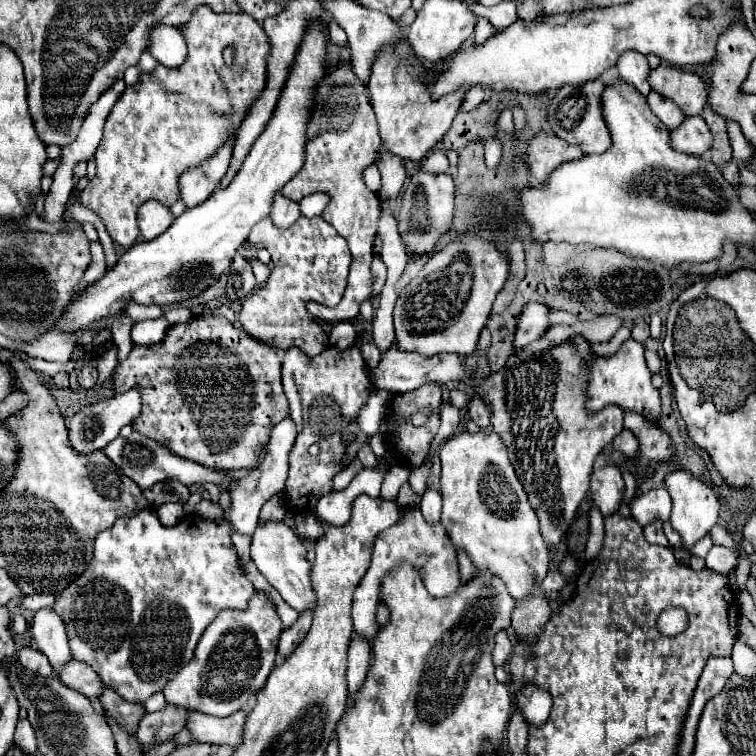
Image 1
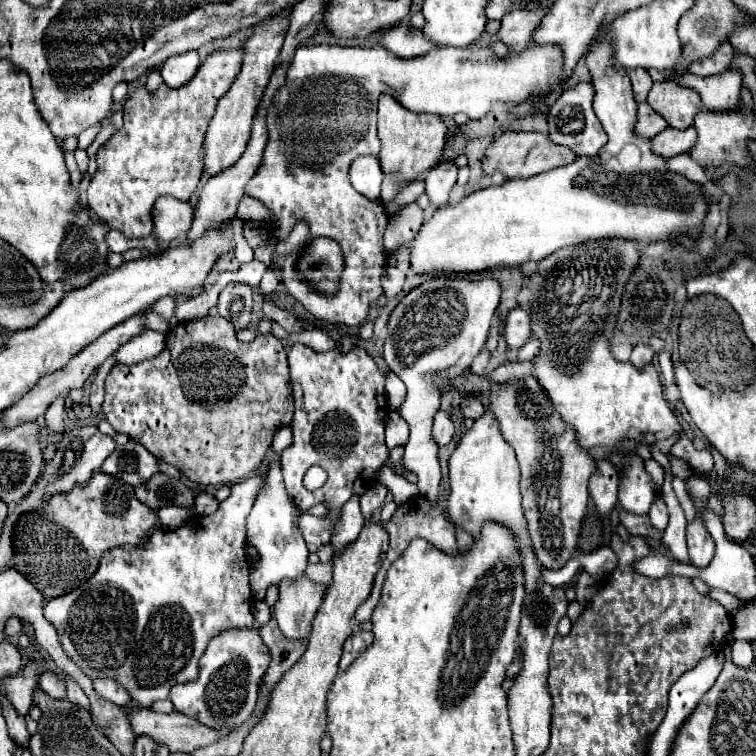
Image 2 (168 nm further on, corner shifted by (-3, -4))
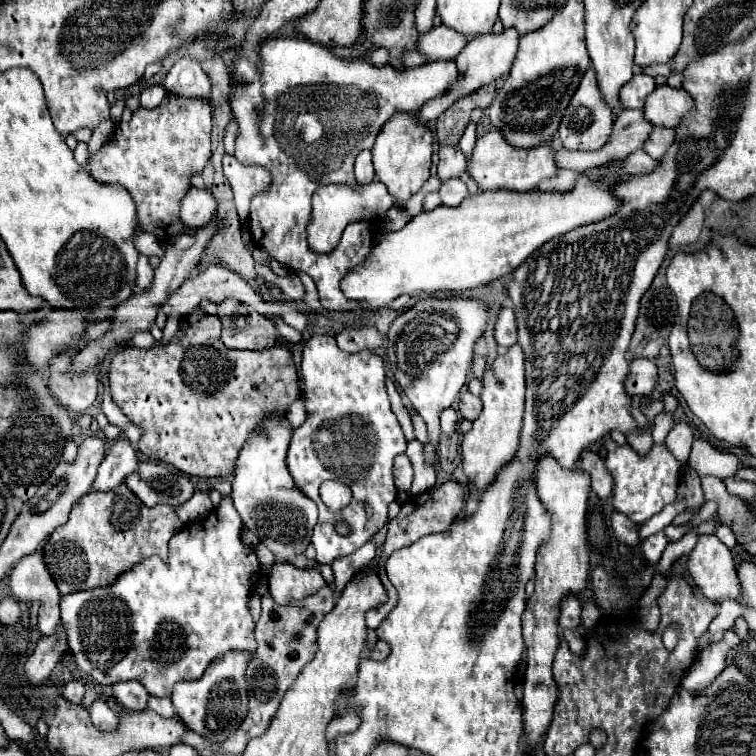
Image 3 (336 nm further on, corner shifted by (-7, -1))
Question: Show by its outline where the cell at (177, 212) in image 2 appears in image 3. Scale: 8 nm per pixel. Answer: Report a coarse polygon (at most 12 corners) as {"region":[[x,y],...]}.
{"region":[[192,187],[180,217],[192,229],[206,227],[218,213],[214,195]]}

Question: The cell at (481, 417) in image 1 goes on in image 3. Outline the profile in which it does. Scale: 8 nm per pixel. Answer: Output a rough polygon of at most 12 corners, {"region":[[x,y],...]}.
{"region":[[464,391],[458,413],[474,421],[482,411],[480,397]]}

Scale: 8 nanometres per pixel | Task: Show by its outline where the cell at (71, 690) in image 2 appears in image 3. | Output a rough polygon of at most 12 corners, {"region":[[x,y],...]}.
{"region":[[98,699],[88,707],[92,723],[100,731],[116,731],[118,717]]}

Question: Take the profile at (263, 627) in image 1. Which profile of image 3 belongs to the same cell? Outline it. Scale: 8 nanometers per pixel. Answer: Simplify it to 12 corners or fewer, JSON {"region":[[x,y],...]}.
{"region":[[226,653],[174,685],[184,725],[212,743],[248,713],[250,653]]}

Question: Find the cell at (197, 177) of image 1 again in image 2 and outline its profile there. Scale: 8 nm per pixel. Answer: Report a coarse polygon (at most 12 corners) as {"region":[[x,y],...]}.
{"region":[[254,26],[242,72],[220,98],[202,150],[210,178],[234,166],[286,34]]}

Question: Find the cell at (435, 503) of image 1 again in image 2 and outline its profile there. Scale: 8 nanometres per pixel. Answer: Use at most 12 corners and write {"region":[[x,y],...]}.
{"region":[[440,276],[388,320],[402,466],[438,504],[432,418],[484,348],[500,282]]}

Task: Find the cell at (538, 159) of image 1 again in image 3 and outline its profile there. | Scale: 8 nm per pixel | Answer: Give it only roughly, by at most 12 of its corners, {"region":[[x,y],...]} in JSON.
{"region":[[476,139],[466,173],[482,191],[532,191],[554,177],[552,145]]}

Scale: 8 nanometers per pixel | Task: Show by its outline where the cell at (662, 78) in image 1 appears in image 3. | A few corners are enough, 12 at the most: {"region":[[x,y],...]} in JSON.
{"region":[[656,87],[642,109],[652,125],[676,127],[694,101],[684,89]]}

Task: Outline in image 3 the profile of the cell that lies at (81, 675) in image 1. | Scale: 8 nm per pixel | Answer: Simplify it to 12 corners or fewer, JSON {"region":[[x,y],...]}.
{"region":[[138,681],[112,685],[120,707],[142,711],[148,705],[144,685]]}

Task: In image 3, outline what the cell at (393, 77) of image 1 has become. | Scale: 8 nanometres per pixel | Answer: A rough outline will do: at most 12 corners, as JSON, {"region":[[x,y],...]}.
{"region":[[396,113],[378,133],[378,181],[404,205],[430,177],[434,133]]}

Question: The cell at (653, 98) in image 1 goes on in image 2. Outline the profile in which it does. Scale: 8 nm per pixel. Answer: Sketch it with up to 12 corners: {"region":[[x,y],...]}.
{"region":[[638,104],[636,132],[654,138],[668,122],[648,104]]}

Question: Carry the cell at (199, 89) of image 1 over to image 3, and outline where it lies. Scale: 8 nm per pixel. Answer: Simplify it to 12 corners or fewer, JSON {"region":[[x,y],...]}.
{"region":[[166,93],[118,123],[88,171],[126,187],[140,227],[180,221],[210,159],[212,107]]}

